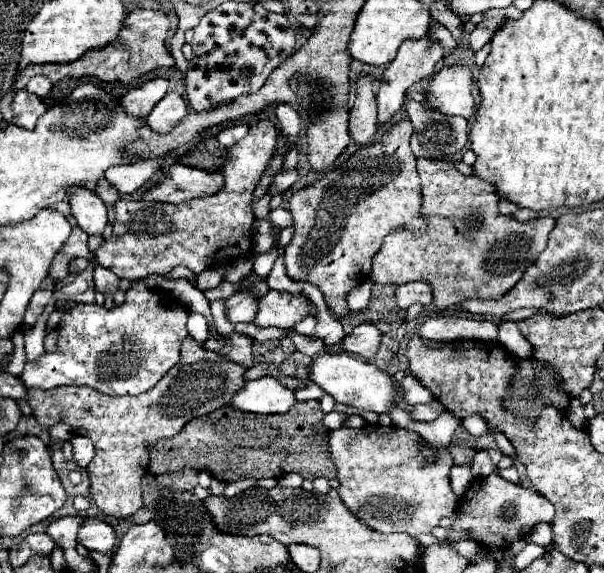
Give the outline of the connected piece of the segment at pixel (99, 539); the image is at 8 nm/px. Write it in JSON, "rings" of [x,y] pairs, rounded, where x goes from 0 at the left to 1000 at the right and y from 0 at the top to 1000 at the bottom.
{"rings":[[[137,904],[134,918],[131,918],[127,946],[147,960],[161,960],[161,963],[174,967],[194,949],[194,939],[190,939],[187,921],[177,911],[171,911],[164,904]]]}

